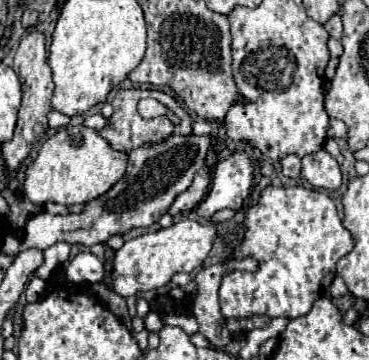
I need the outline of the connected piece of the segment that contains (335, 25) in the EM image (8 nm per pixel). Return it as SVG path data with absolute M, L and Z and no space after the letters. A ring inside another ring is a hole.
M333 16L327 24L325 24L325 30L329 32L331 38L335 40L341 40L341 32L343 32L343 24L341 24L341 16Z

